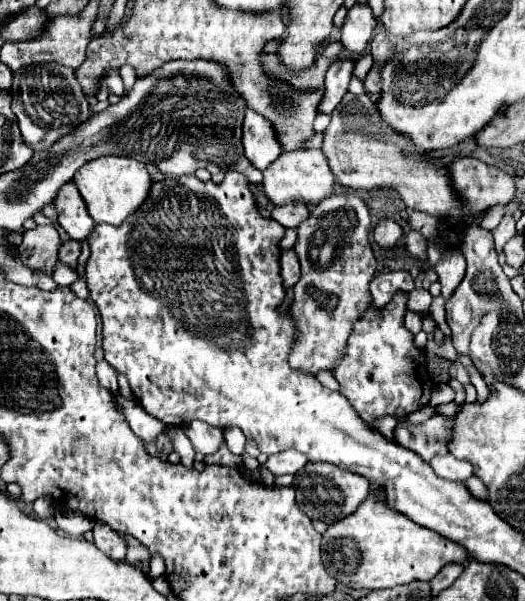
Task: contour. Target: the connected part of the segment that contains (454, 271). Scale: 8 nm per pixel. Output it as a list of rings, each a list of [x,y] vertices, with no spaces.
[[[451,248],[451,250],[437,262],[435,272],[437,272],[437,276],[439,276],[441,294],[443,294],[445,300],[455,292],[457,284],[459,284],[461,278],[465,276],[465,268],[467,268],[467,264],[465,264],[465,258],[463,258],[463,254],[459,252],[459,248]]]

